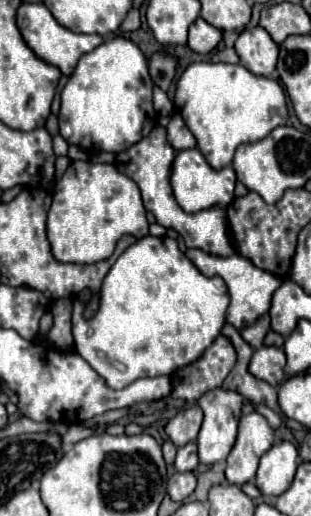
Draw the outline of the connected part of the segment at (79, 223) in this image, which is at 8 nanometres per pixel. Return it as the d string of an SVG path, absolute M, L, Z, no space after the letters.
M71 162L63 178L53 188L53 204L47 216L47 236L53 256L59 262L73 264L107 260L119 238L125 234L133 234L135 238L149 234L145 206L135 182L131 182L125 174L119 174L113 164Z

